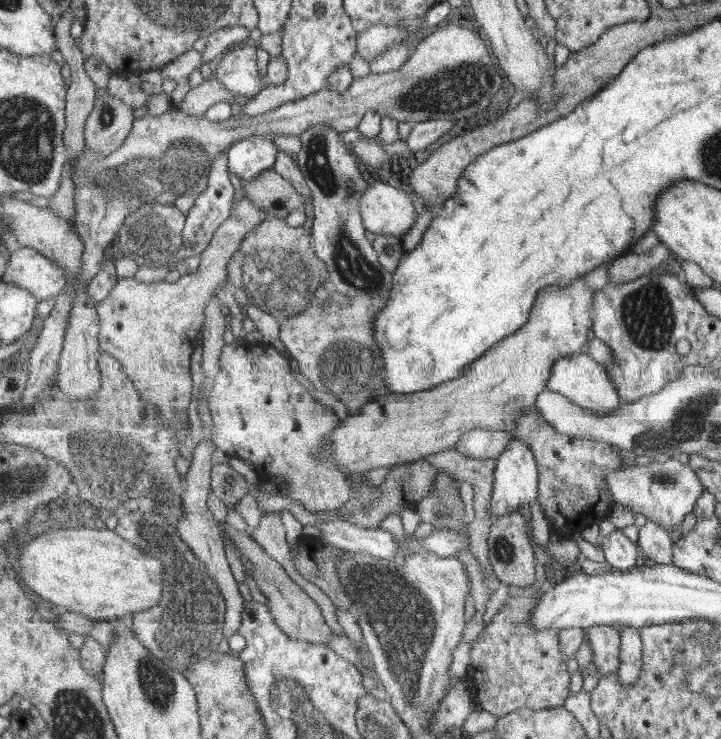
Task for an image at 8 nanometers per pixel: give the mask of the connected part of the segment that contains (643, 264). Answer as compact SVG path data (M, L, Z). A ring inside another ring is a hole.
M661 242L638 255L627 252L612 262L610 282L632 282L643 275L652 274L653 269L664 264L670 256L670 250Z

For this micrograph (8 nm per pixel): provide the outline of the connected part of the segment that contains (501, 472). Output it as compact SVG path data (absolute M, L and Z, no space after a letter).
M515 439L498 456L497 460L498 464L494 473L494 498L490 511L494 516L493 520L523 511L526 506L529 506L529 503L533 503L535 500L539 504L540 468L532 448L526 442Z

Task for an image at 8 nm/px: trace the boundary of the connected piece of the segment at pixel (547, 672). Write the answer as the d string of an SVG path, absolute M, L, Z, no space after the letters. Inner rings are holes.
M542 558L545 565L546 578L542 583L535 583L532 588L528 586L509 585L509 598L505 606L495 614L492 622L479 634L477 642L472 648L472 664L468 668L467 688L474 694L474 701L482 710L489 711L498 717L519 711L522 708L533 710L550 709L553 707L563 707L570 697L572 675L567 670L566 657L561 650L560 631L555 628L545 628L545 630L535 630L529 624L530 614L536 610L540 599L555 587L554 568L559 568L559 564L552 559Z

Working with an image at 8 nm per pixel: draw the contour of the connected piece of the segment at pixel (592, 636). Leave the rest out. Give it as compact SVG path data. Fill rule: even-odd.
M607 625L585 629L593 651L592 663L597 666L599 678L617 674L621 666L621 631Z

